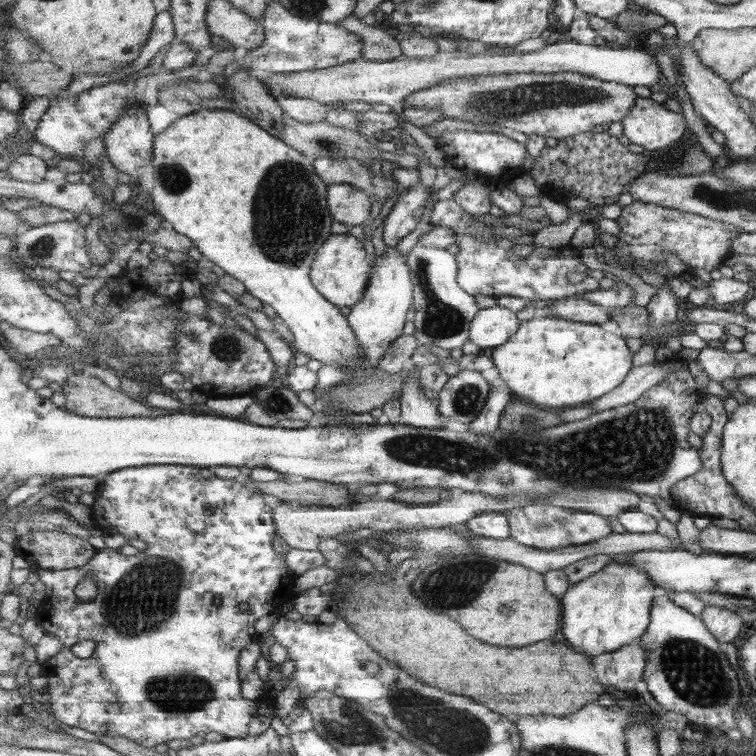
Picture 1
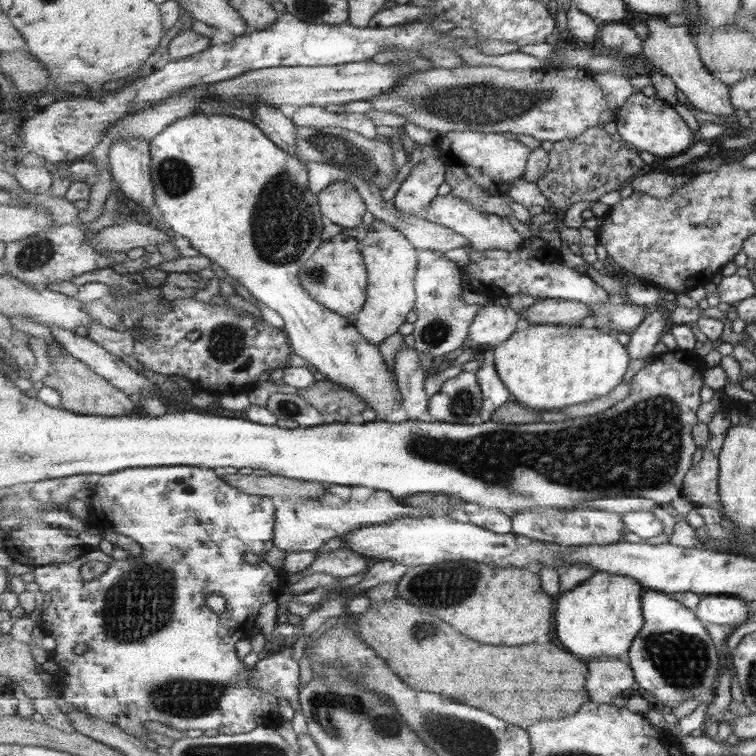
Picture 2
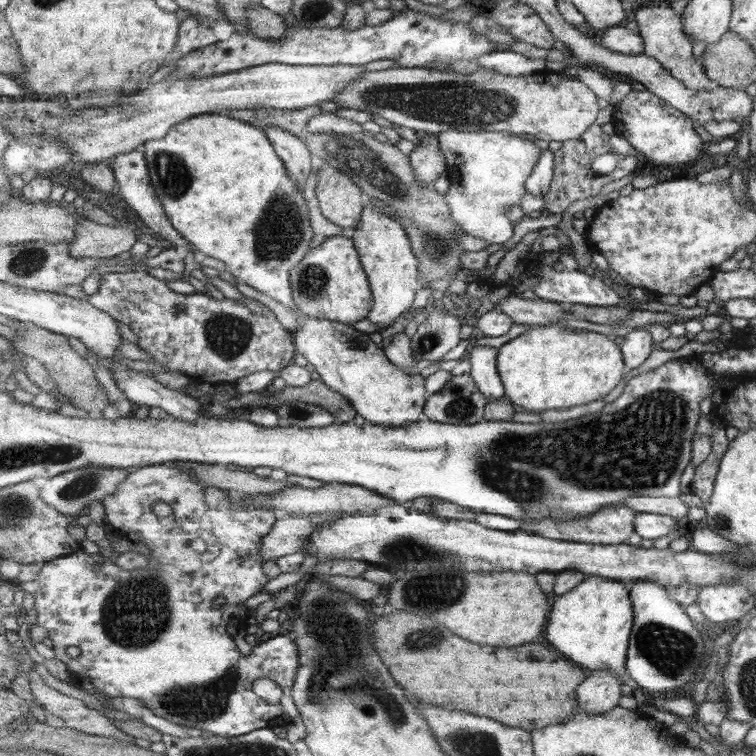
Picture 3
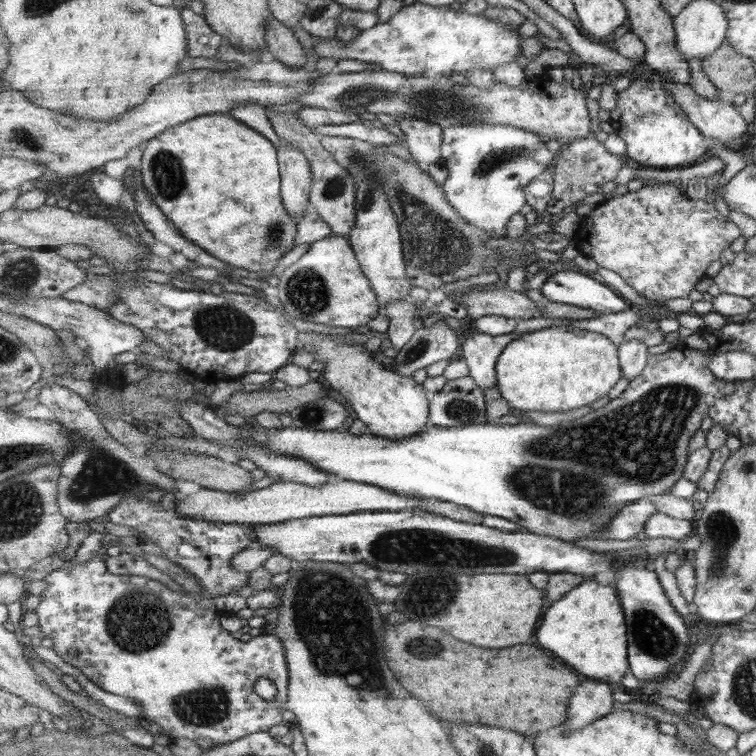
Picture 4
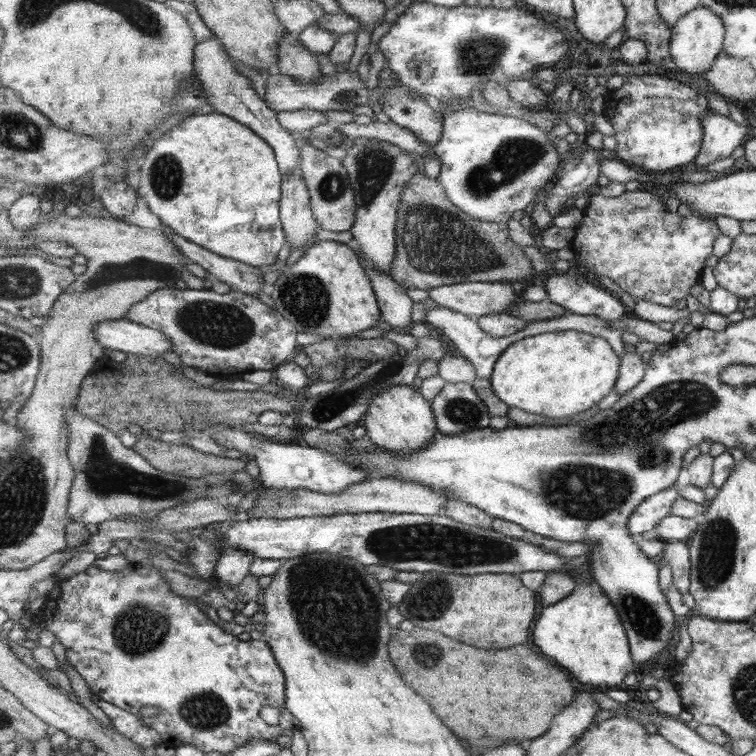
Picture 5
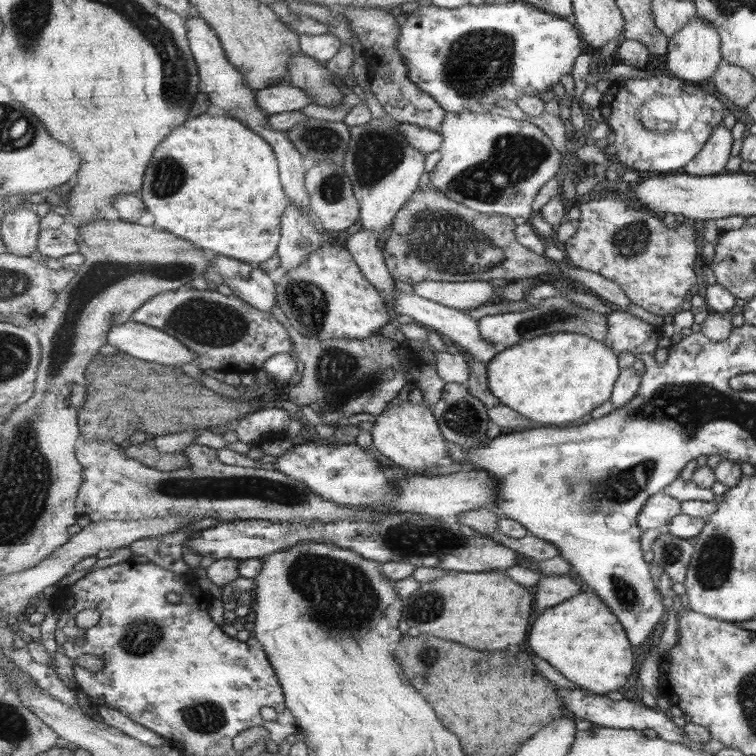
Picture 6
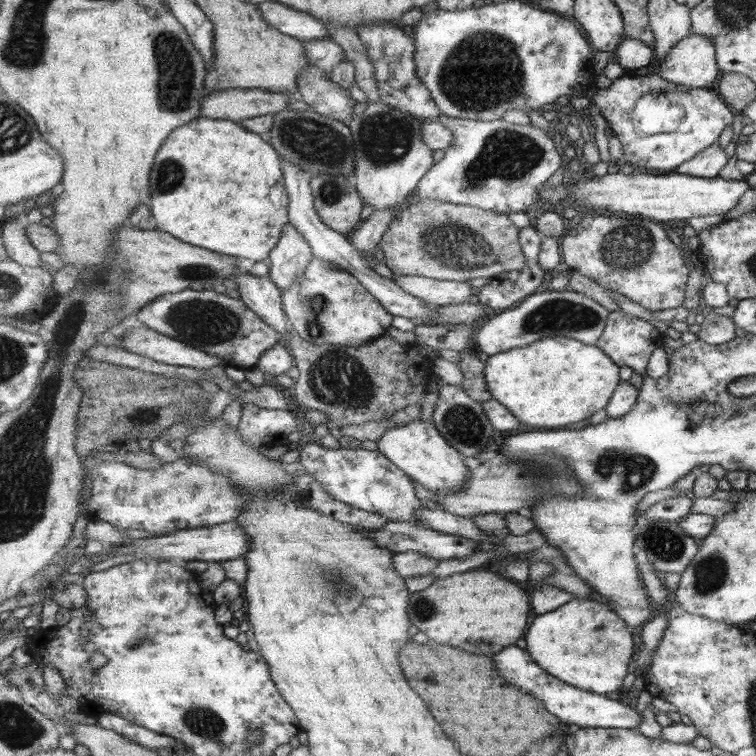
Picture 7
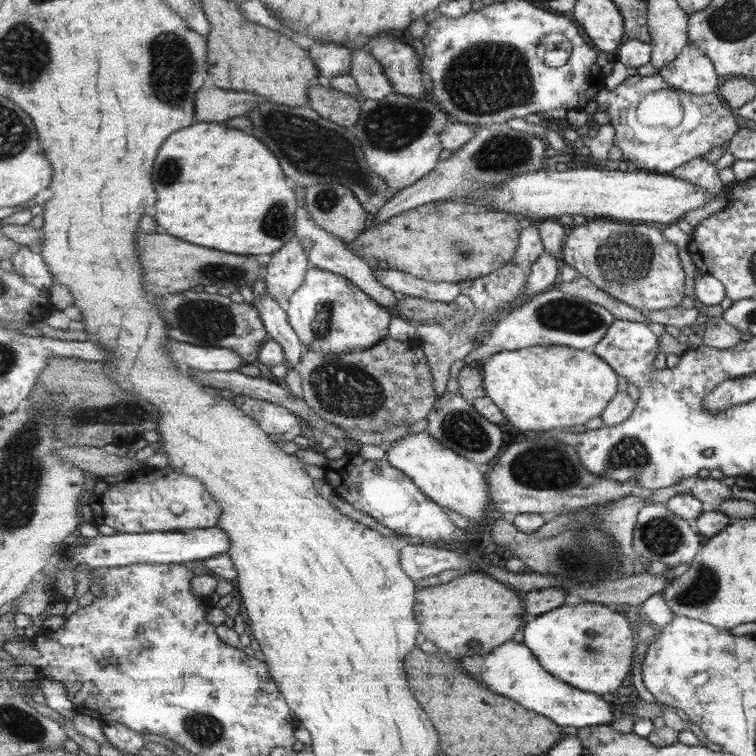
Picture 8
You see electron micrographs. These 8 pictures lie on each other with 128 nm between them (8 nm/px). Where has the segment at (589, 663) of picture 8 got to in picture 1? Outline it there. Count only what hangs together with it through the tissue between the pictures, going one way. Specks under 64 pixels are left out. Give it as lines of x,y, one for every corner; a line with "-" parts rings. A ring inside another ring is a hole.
613,562
603,570
597,571
593,576
575,583
563,595
563,636
573,648
579,648
579,652
587,652
591,656
601,656
608,652
615,652
635,640
641,639
651,624
651,608
660,590
647,572
635,565

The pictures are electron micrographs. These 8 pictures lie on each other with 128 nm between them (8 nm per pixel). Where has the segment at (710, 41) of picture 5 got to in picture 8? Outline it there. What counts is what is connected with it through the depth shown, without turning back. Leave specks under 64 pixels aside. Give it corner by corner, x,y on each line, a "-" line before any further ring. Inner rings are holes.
691,42
677,59
659,70
658,74
672,87
695,95
713,93
719,88
720,74
715,63
699,45

